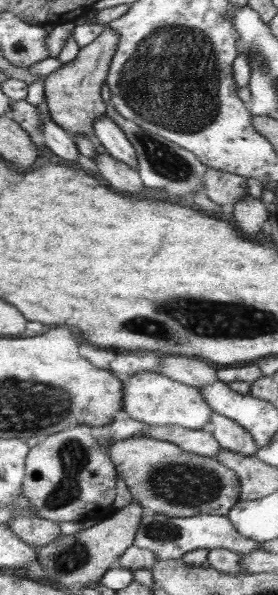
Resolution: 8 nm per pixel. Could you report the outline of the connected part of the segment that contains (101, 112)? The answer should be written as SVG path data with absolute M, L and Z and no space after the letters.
M103 24L102 27L101 34L88 45L81 47L75 59L63 64L43 79L45 103L48 105L45 109L57 125L65 128L71 135L85 134L93 137L93 122L107 114L108 104L101 98L101 87L106 83L109 65L121 36L108 24Z

